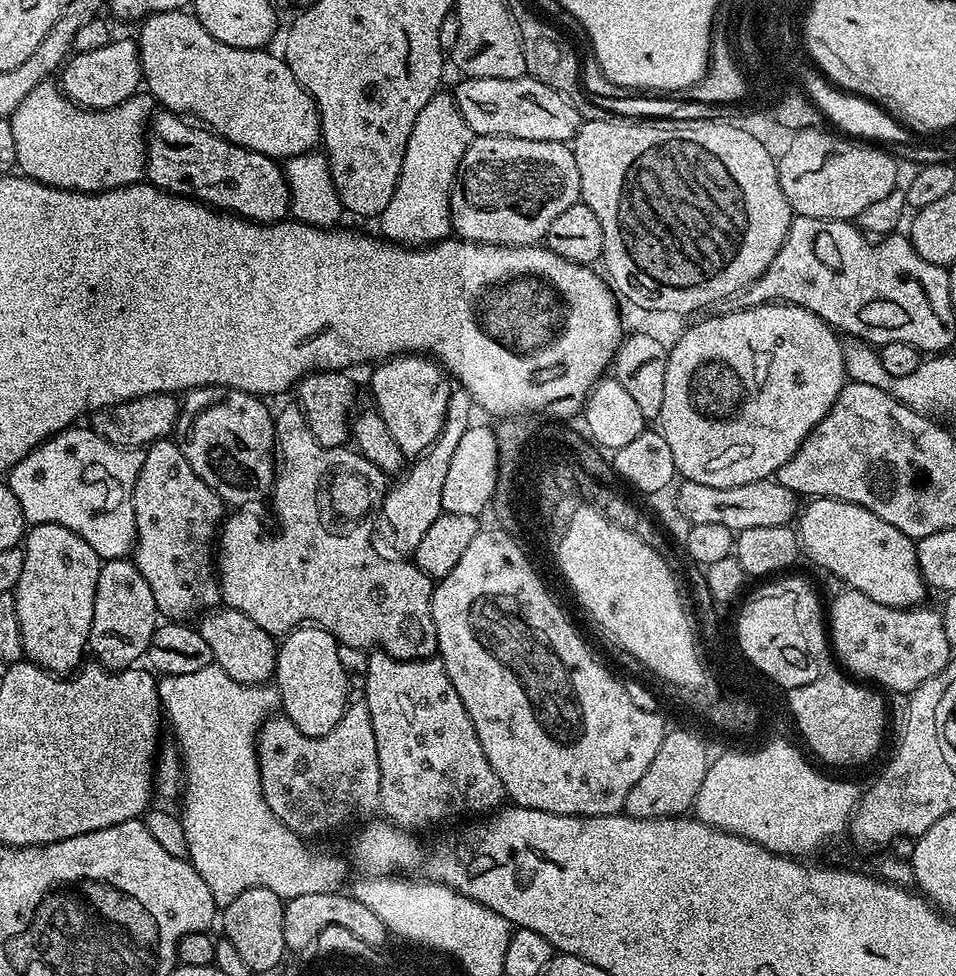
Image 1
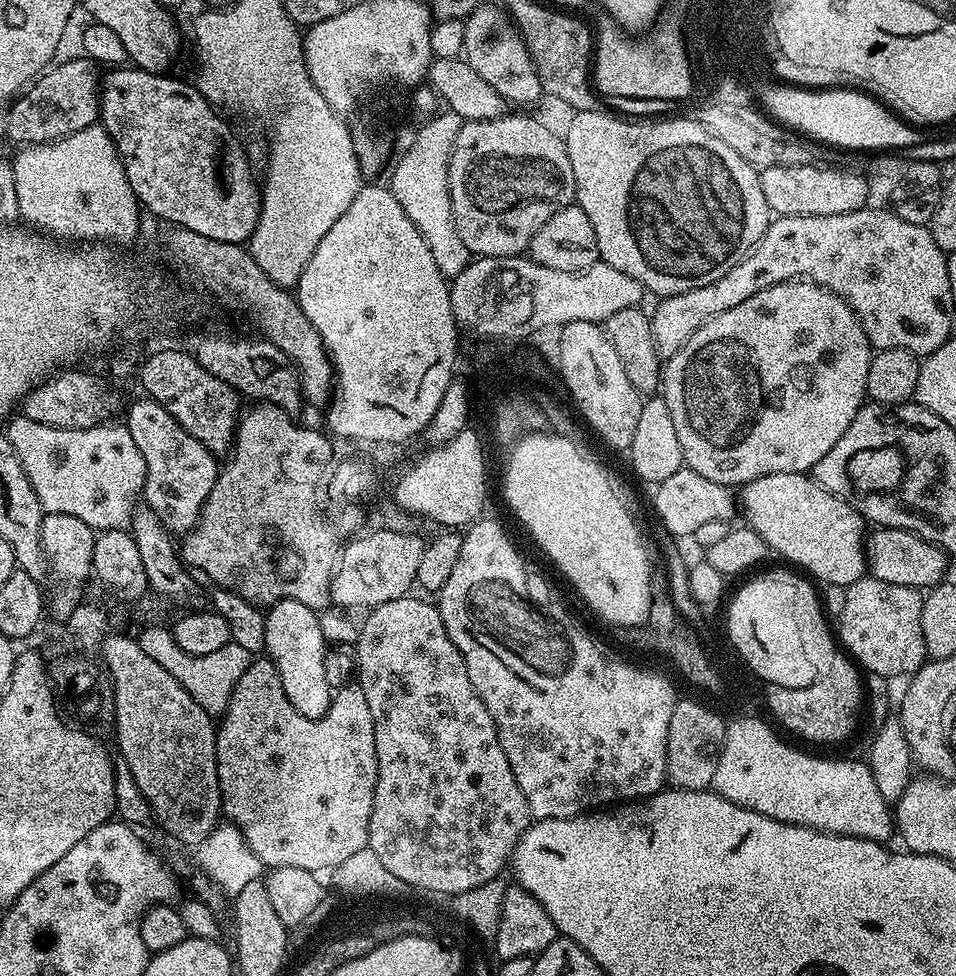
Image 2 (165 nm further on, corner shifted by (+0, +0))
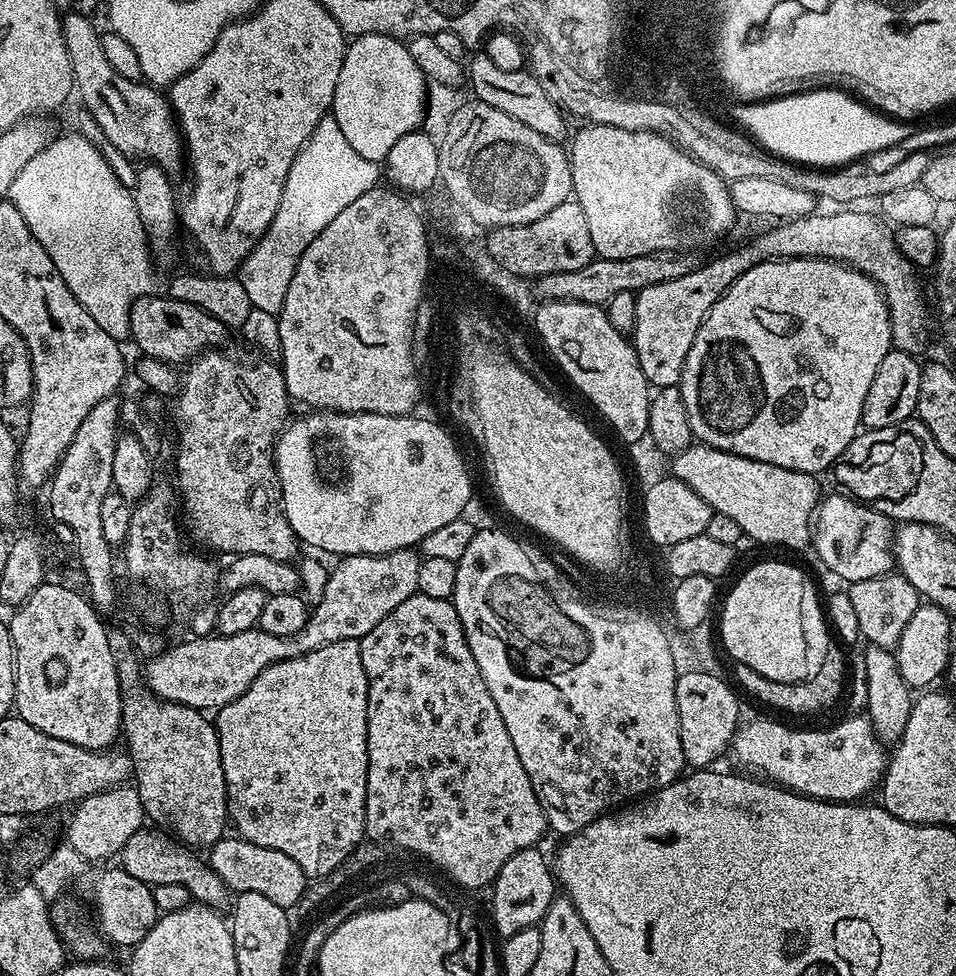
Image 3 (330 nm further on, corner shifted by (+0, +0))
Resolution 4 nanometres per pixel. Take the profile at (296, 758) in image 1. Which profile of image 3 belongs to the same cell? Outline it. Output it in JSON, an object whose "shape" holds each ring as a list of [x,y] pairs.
{"shape":[[[343,640],[342,642],[330,642],[328,646],[322,646],[318,650],[310,650],[298,658],[290,658],[282,662],[274,662],[274,666],[266,666],[266,670],[262,670],[262,674],[258,674],[258,678],[254,678],[254,682],[250,682],[250,686],[246,686],[246,690],[241,696],[234,698],[234,702],[219,708],[215,713],[214,723],[217,738],[220,740],[222,771],[225,775],[226,794],[228,795],[227,819],[230,821],[232,828],[236,827],[235,835],[246,842],[254,842],[254,846],[266,846],[266,850],[282,850],[282,854],[294,858],[294,862],[298,862],[298,866],[302,866],[305,876],[309,878],[319,878],[334,871],[346,859],[348,853],[353,852],[366,836],[364,815],[366,814],[366,774],[368,773],[368,683],[366,682],[366,670],[362,670],[360,641]]]}

